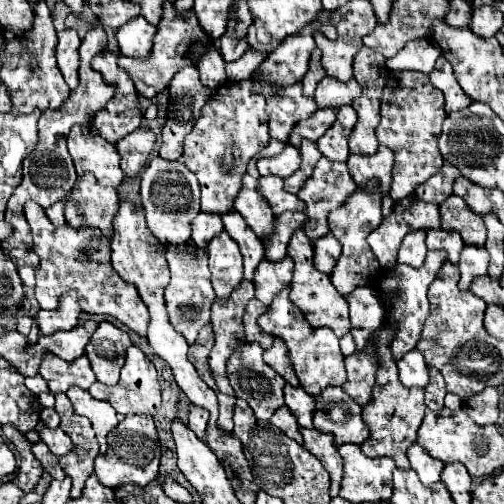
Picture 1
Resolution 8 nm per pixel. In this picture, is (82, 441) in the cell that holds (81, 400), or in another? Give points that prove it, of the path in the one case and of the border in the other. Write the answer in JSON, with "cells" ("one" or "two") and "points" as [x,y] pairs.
{"cells":"two","points":[[66,394],[73,404],[75,413],[91,421],[99,443],[100,454]]}

